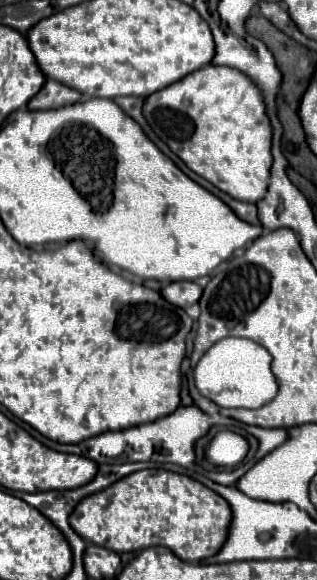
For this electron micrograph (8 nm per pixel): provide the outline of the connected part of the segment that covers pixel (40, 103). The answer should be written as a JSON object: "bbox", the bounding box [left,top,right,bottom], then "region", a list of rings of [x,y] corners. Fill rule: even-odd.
{"bbox":[29,80,81,110],"region":[[[47,80],[41,92],[29,102],[29,108],[35,110],[51,110],[51,108],[61,108],[69,106],[81,100],[81,94],[77,90],[71,90],[69,86],[63,86],[57,80]]]}

